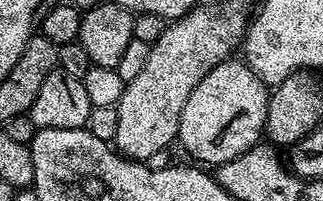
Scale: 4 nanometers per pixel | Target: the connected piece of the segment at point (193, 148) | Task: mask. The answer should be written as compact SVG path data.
M243 59L223 60L194 86L194 94L186 98L180 119L179 143L184 143L185 150L196 159L193 161L212 164L208 166L219 166L238 158L255 148L265 131L269 95L269 89Z

